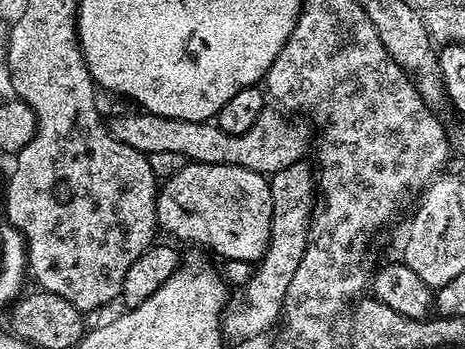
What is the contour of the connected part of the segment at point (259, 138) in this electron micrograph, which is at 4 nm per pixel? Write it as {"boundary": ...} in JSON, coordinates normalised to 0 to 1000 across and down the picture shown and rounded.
{"boundary":[[[574,312],[531,381],[492,387],[449,347],[389,350],[383,341],[346,338],[320,321],[295,318],[241,338],[234,367],[237,384],[252,401],[312,441],[366,433],[394,441],[409,464],[514,473],[516,481],[540,484],[544,493],[585,501],[654,453],[660,393],[615,341],[619,338],[594,315]]]}

